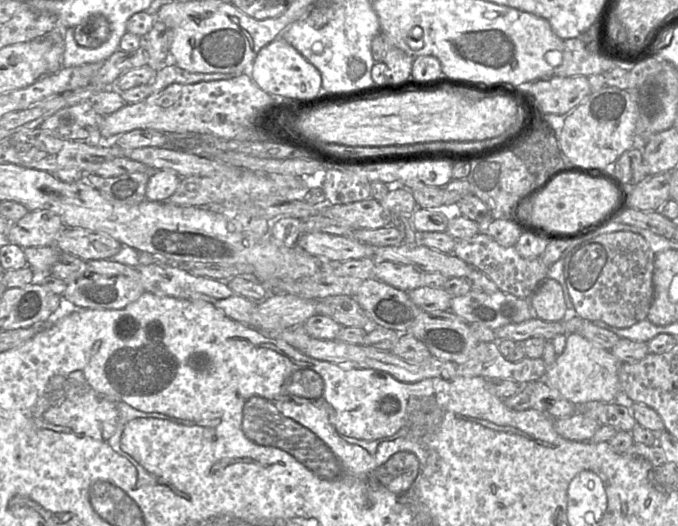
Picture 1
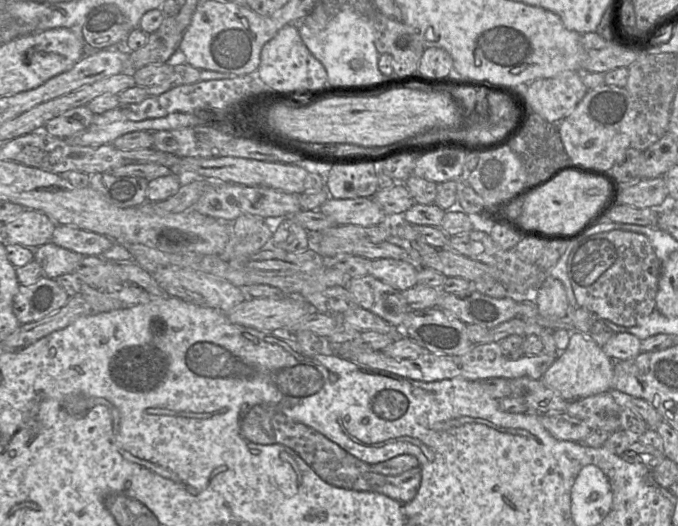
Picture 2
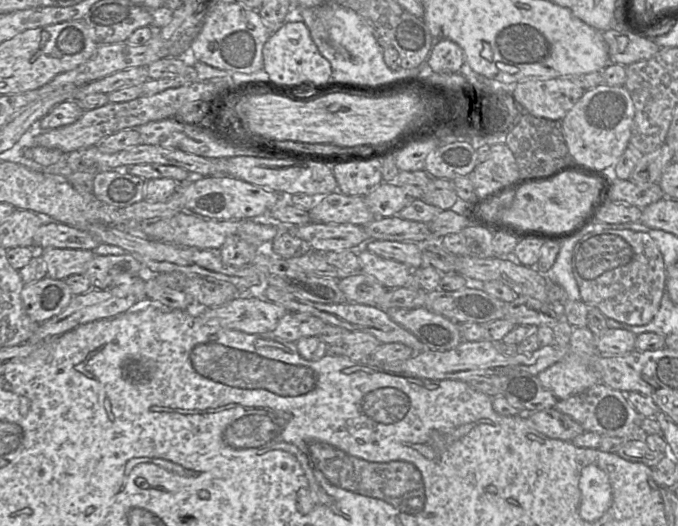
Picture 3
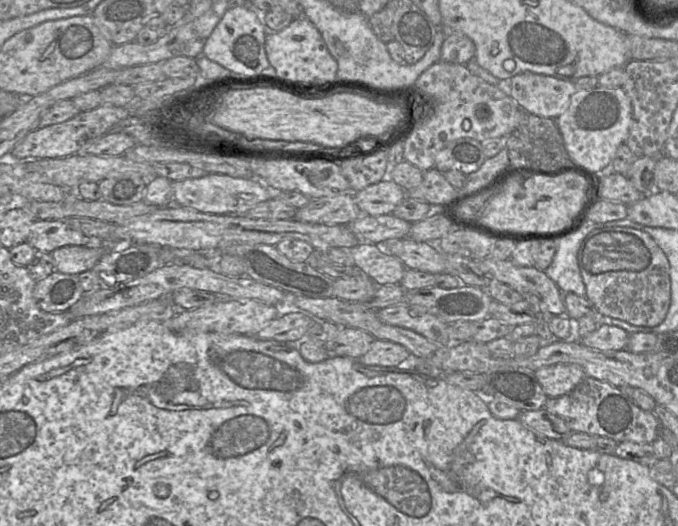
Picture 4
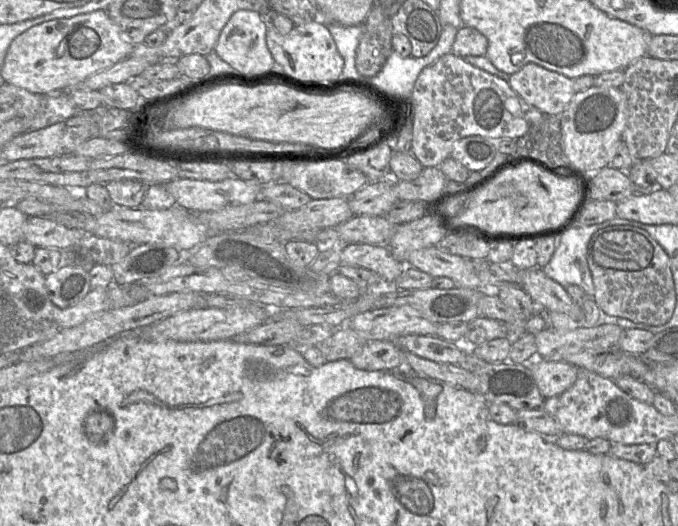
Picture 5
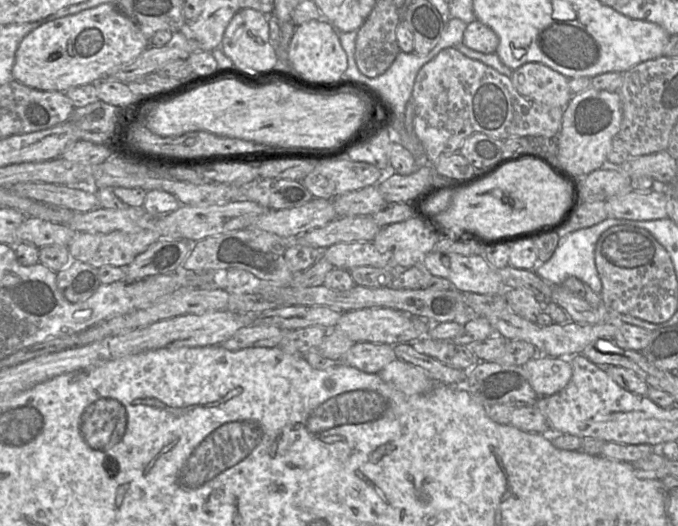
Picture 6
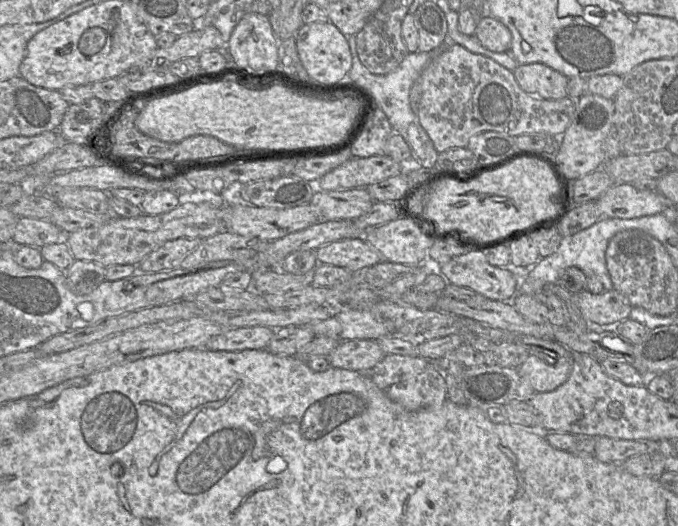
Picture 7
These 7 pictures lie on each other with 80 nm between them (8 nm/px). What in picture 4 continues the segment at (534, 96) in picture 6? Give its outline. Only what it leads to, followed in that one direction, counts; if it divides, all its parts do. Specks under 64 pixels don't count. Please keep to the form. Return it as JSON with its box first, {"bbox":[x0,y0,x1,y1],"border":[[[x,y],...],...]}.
{"bbox":[506,71,578,119],"border":[[[530,71],[506,81],[509,96],[528,114],[557,119],[578,89],[575,82]]]}

